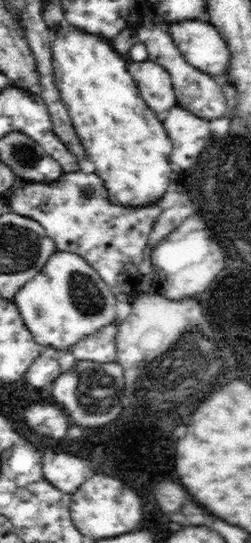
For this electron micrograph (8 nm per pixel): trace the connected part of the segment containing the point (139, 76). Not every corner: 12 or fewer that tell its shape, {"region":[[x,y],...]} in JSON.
{"region":[[157,62],[129,64],[147,107],[161,118],[177,106],[170,74]]}

